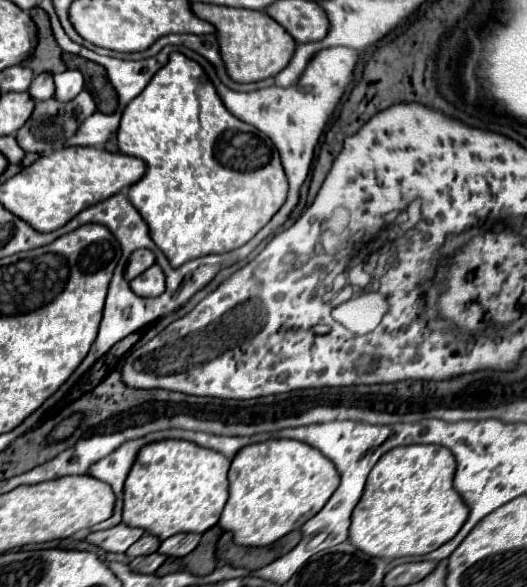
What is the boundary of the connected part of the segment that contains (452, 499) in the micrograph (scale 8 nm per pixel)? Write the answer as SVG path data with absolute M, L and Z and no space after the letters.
M411 445L411 447L395 447L387 451L369 473L365 493L357 503L357 507L353 509L349 541L359 551L383 559L425 555L429 551L435 551L437 547L447 543L469 517L467 505L453 487L453 475L455 475L455 457L447 447Z

